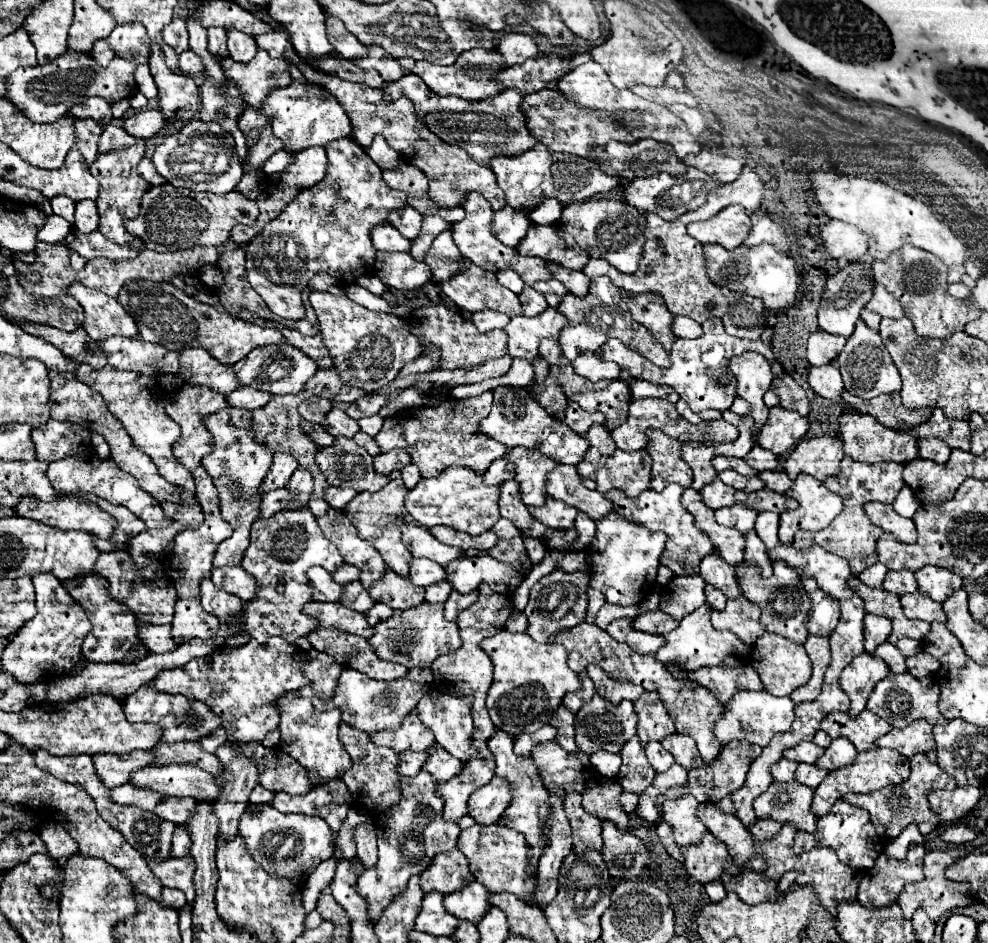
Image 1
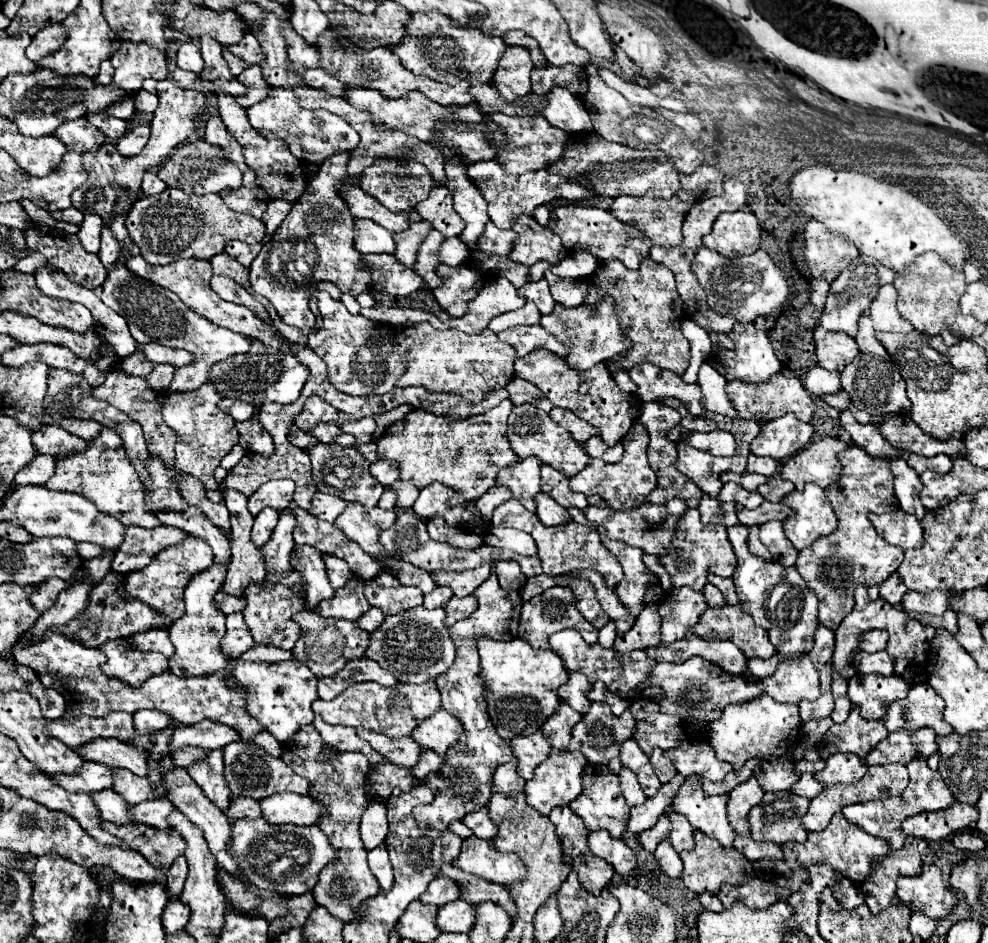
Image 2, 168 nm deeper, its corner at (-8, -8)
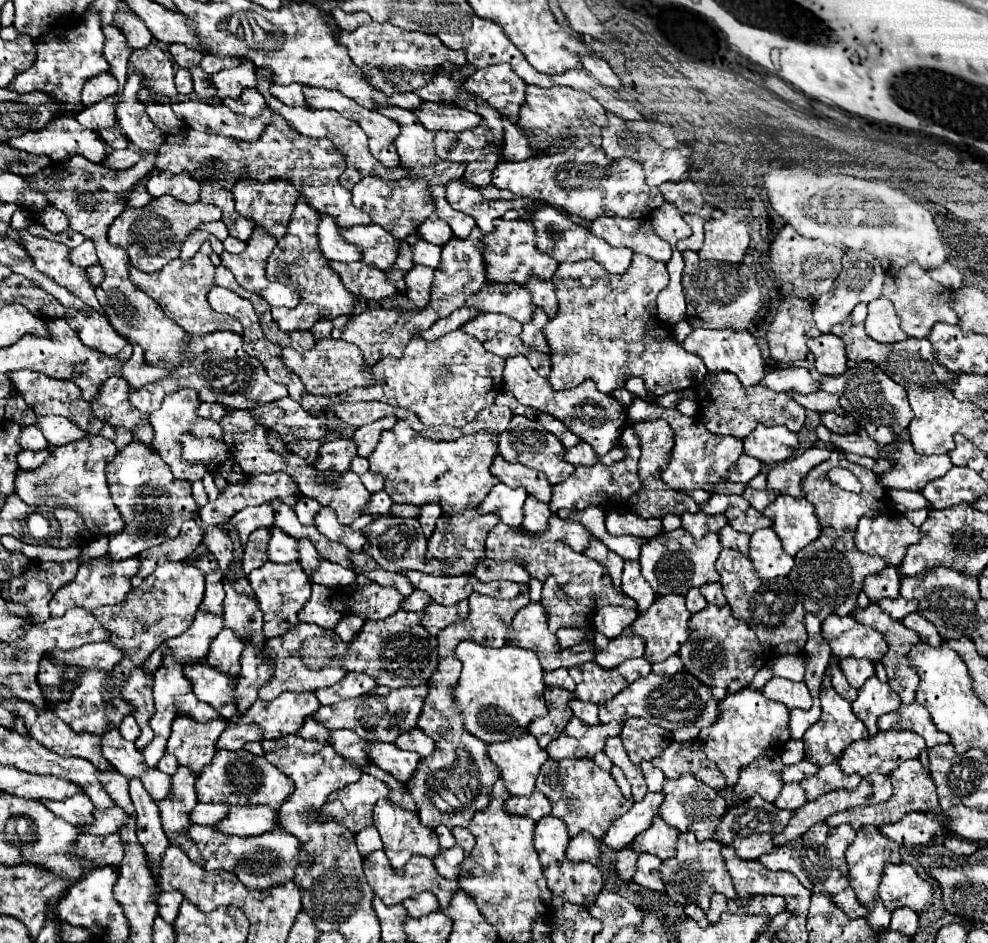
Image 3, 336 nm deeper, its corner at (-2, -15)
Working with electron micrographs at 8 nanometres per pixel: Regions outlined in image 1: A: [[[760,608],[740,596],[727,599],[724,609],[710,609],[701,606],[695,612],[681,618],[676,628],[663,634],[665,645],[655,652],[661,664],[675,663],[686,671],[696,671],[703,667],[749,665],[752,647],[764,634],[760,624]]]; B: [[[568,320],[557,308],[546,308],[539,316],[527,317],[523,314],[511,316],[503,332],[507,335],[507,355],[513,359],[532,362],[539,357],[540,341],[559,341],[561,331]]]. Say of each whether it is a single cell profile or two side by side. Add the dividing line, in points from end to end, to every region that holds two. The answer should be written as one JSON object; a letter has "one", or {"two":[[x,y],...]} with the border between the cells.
{"A":{"two":[[711,609],[709,611],[710,622],[715,627],[731,631],[751,647]]},"B":"one"}

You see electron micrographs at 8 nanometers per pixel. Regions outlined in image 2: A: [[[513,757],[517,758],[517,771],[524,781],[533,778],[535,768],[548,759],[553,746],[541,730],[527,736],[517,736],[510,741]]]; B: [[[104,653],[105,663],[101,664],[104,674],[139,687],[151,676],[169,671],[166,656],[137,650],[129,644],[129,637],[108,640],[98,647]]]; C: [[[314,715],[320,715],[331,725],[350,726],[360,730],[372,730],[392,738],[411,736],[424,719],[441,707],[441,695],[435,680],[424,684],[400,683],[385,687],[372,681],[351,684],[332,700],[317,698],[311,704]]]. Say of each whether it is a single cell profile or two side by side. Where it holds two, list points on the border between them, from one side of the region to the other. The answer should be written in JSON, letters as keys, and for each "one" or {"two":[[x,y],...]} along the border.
{"A":"one","B":"one","C":"one"}

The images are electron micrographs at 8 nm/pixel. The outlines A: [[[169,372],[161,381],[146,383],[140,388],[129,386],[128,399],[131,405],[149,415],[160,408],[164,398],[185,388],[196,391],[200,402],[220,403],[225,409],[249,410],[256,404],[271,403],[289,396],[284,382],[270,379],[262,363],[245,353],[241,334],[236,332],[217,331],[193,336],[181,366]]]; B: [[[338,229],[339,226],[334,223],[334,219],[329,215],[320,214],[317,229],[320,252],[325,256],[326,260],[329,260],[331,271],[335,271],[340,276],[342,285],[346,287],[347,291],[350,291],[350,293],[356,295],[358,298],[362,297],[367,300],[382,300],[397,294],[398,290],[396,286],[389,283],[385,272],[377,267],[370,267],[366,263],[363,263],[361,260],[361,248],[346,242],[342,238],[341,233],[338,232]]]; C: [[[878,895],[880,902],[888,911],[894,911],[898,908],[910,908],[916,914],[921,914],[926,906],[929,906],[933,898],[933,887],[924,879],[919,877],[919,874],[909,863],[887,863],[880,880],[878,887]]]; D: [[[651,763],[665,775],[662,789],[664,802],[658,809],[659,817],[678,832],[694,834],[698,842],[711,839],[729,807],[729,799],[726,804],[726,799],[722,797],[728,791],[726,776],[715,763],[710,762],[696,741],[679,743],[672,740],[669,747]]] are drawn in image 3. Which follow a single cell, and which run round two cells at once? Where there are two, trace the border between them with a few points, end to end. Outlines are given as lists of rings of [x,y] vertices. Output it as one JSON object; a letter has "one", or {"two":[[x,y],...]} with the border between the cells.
{"A":"one","B":{"two":[[361,260],[351,262],[329,261]]},"C":"one","D":{"two":[[665,778],[672,779],[680,774],[688,773],[699,781],[723,792]]}}

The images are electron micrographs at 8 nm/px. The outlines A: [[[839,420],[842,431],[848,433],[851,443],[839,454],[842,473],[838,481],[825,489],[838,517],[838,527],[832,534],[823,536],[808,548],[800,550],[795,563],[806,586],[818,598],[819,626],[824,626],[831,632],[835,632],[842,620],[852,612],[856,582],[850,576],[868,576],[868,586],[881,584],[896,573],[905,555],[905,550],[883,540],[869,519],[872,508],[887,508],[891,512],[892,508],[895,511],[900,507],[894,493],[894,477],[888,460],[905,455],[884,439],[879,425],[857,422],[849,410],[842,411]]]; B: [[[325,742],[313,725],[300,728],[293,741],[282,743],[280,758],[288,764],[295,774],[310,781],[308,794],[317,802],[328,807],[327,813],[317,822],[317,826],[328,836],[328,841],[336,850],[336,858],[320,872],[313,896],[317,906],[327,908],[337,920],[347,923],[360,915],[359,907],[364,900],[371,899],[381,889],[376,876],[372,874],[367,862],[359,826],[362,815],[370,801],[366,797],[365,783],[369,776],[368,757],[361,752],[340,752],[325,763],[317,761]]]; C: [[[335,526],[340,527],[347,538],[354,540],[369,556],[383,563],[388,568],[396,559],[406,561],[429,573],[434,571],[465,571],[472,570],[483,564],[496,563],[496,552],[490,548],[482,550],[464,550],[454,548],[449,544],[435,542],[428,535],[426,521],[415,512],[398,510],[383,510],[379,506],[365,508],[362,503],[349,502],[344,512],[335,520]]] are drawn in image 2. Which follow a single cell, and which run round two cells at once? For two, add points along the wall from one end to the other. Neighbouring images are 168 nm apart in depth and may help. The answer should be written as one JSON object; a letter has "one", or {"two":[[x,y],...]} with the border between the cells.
{"A":{"two":[[850,444],[860,447],[871,456],[887,460]]},"B":"one","C":{"two":[[398,510],[395,519],[379,535],[381,545],[396,558]]}}

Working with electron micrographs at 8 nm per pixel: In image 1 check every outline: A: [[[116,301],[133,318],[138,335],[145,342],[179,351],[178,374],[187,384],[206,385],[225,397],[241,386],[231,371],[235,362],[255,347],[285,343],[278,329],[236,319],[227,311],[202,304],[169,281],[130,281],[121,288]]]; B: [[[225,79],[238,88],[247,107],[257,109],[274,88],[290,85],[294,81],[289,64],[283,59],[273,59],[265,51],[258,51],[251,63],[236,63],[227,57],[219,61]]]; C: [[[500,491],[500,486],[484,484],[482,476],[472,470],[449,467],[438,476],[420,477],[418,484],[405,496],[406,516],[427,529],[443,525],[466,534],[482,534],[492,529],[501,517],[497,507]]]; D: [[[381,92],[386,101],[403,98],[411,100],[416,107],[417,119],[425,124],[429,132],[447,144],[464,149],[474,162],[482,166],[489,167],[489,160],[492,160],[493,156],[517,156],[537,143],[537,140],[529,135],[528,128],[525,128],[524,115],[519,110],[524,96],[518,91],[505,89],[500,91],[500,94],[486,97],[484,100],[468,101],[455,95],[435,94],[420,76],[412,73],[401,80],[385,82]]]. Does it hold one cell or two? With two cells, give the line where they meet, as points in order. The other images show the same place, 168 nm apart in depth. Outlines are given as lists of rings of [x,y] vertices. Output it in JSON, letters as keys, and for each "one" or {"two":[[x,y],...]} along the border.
{"A":{"two":[[179,351],[183,347],[202,347],[220,363],[233,364]]},"B":"one","C":"one","D":"one"}

